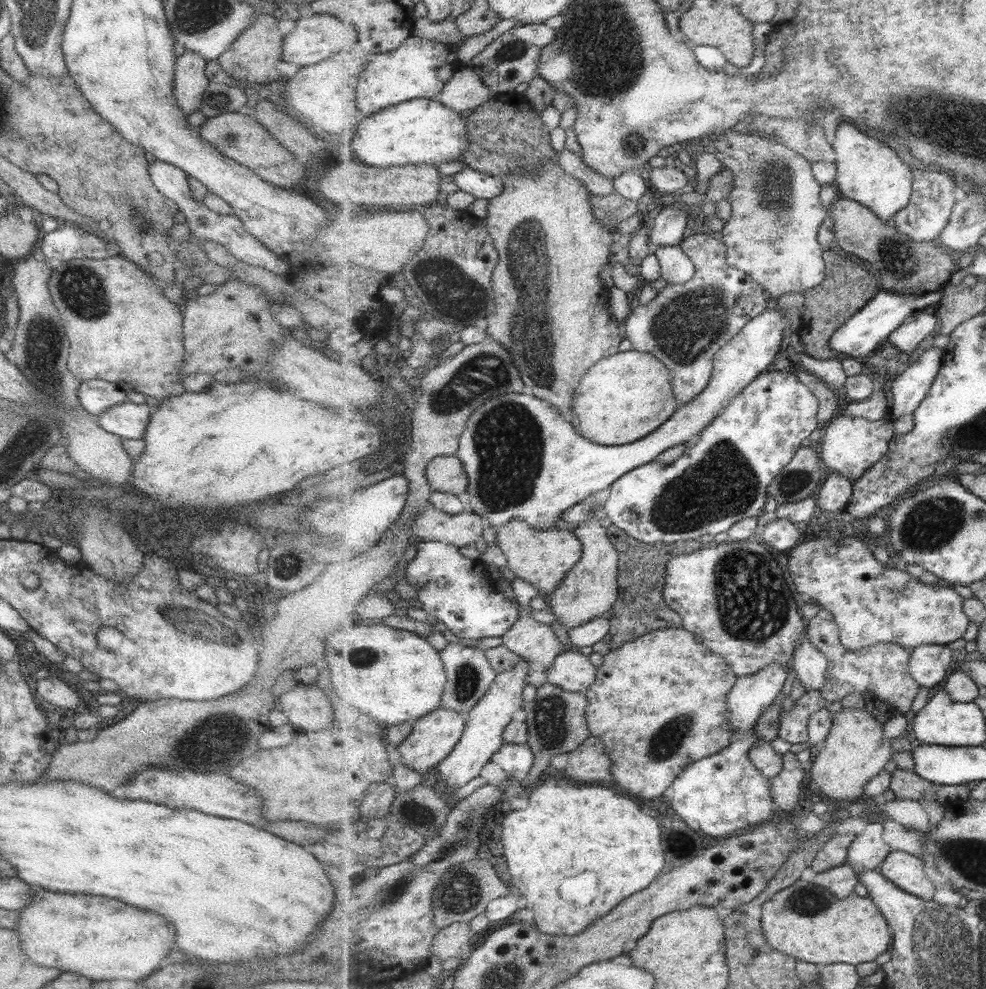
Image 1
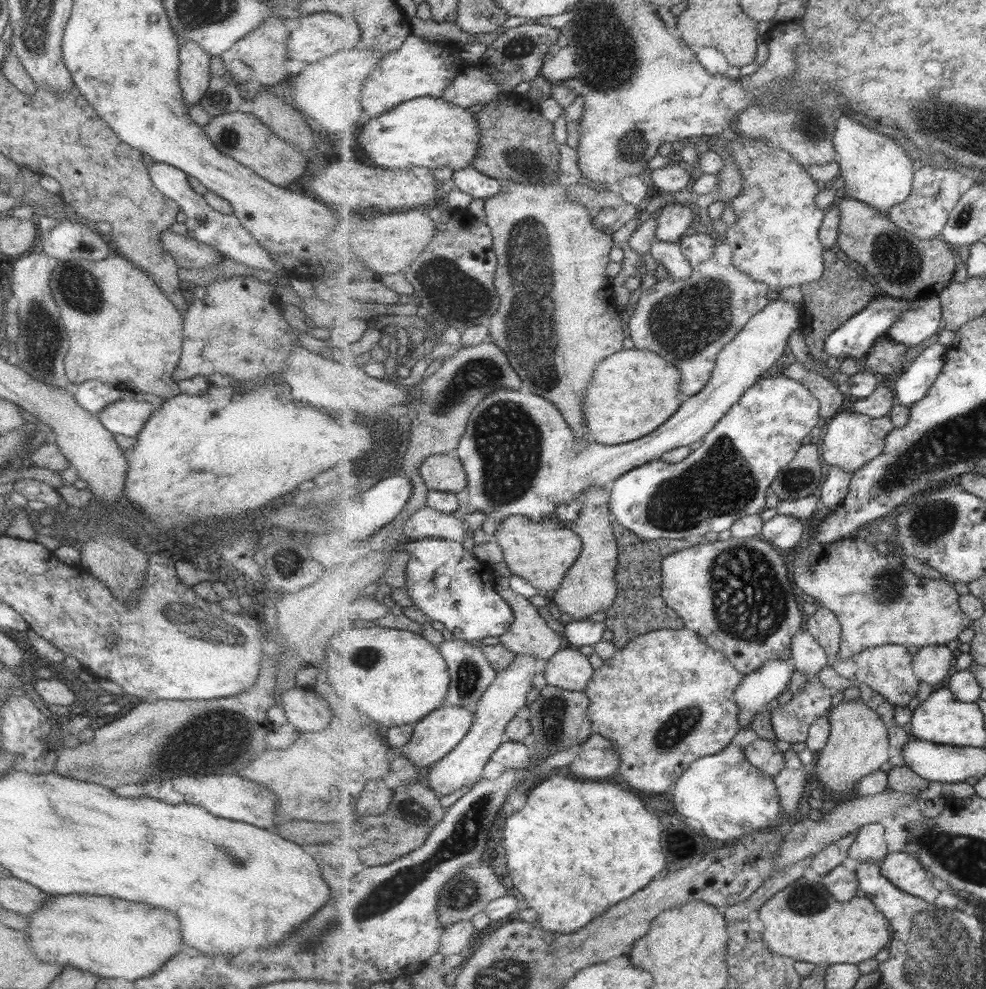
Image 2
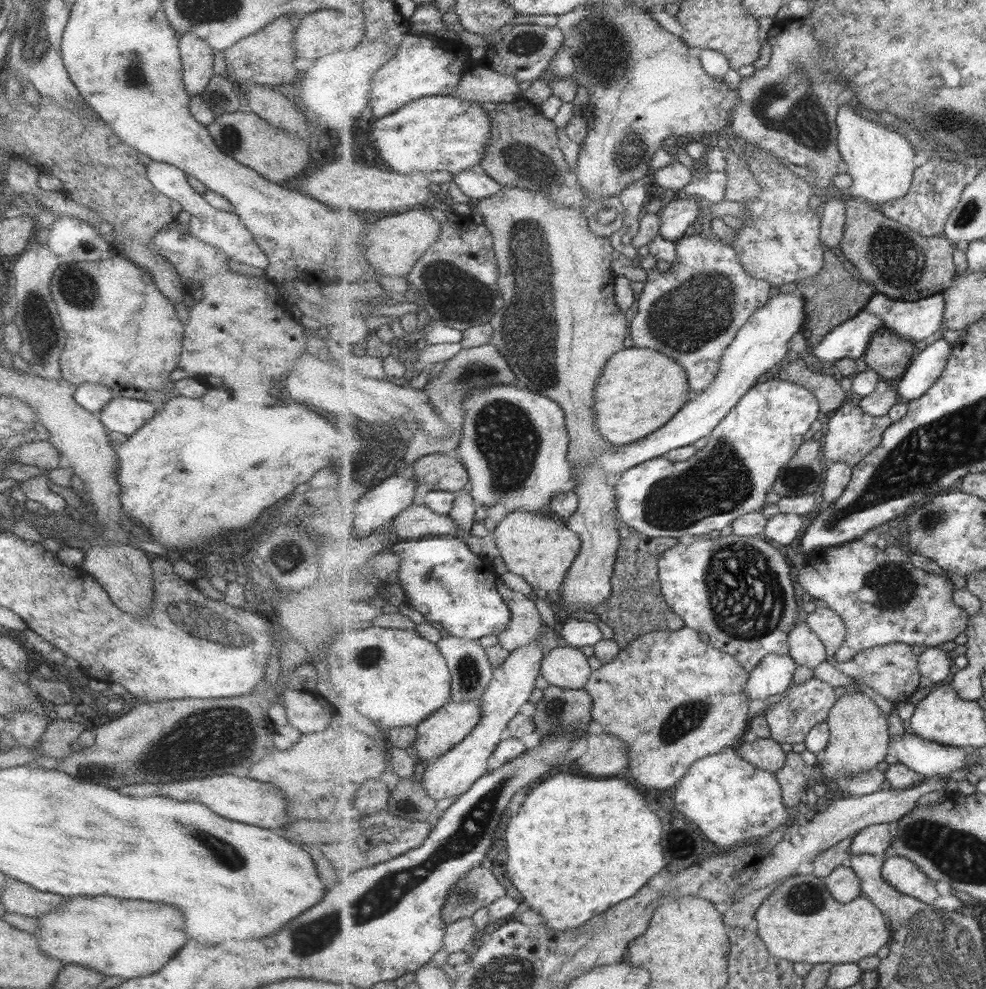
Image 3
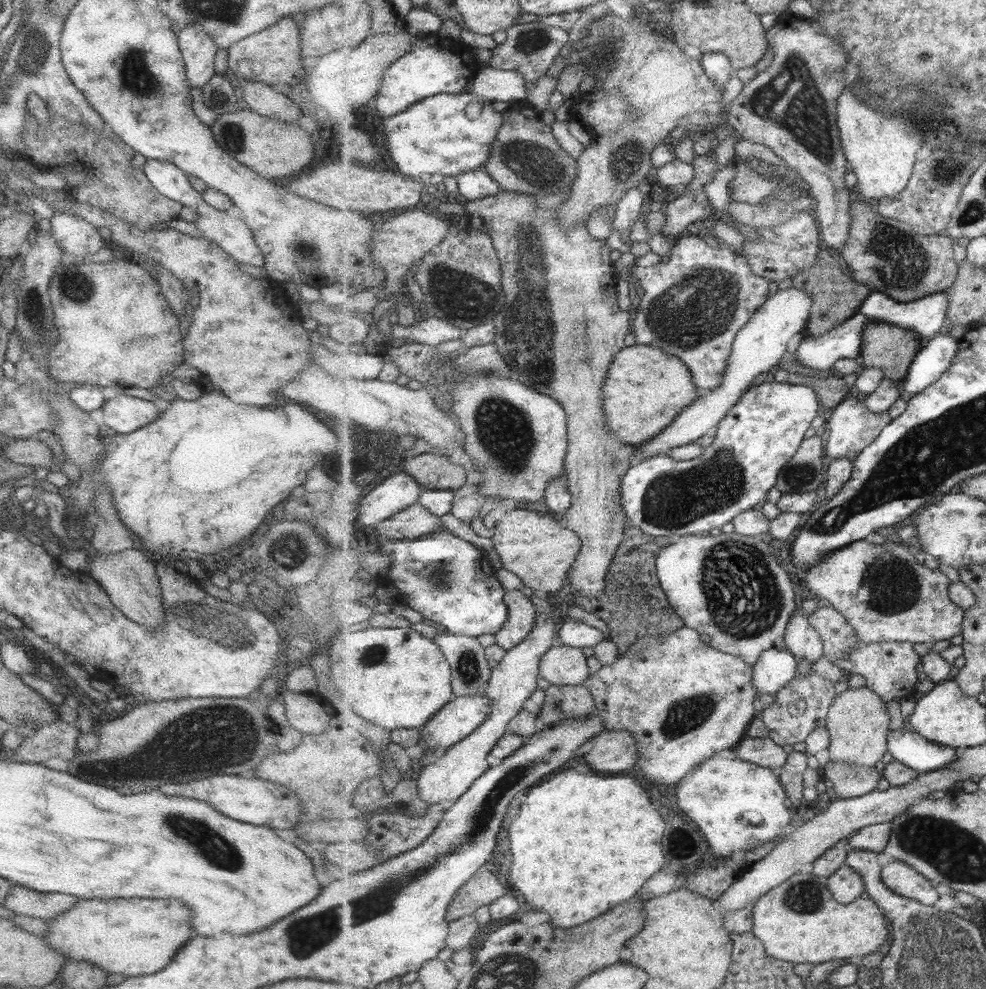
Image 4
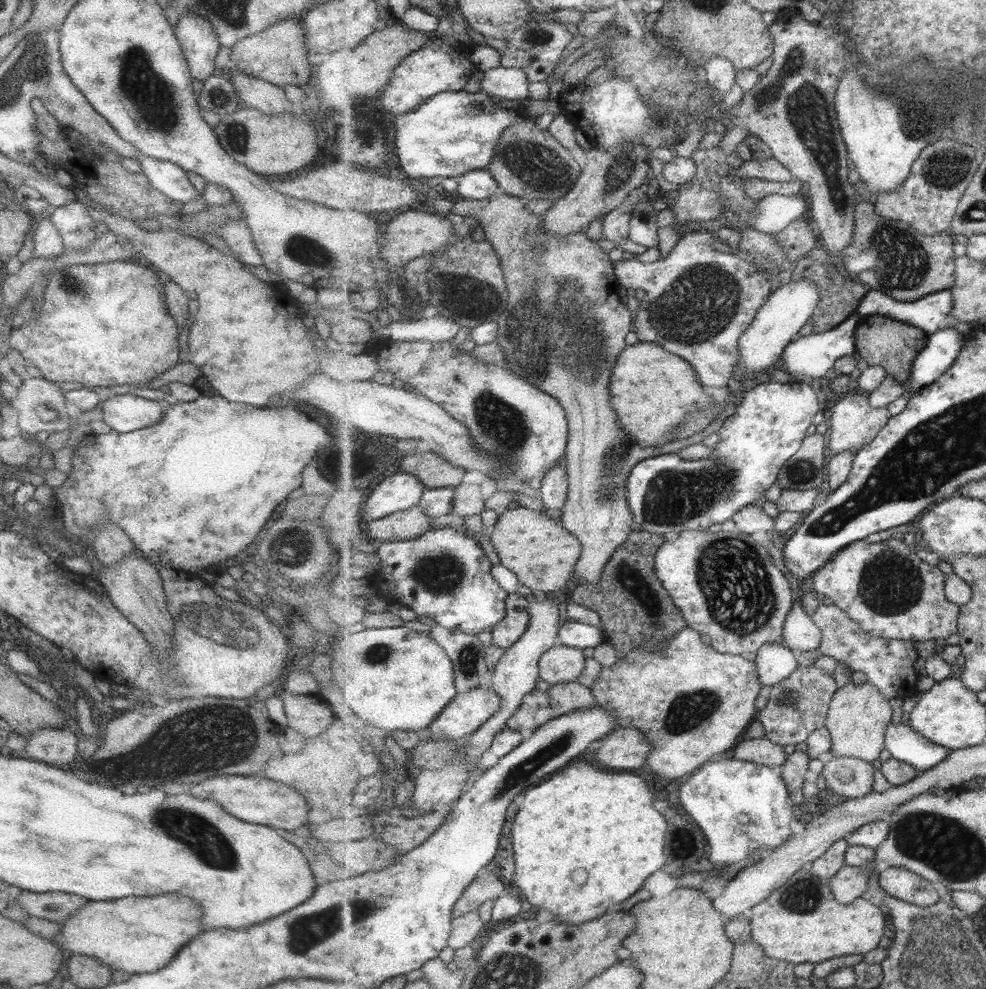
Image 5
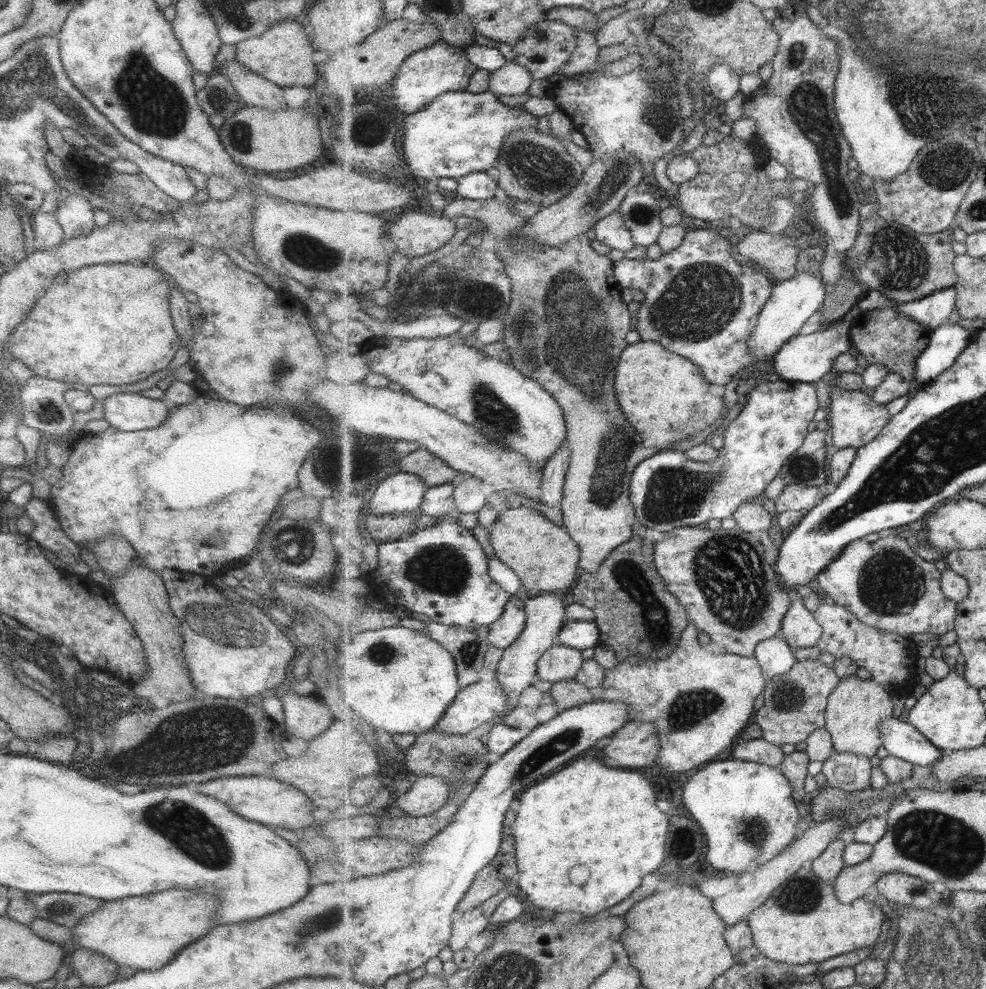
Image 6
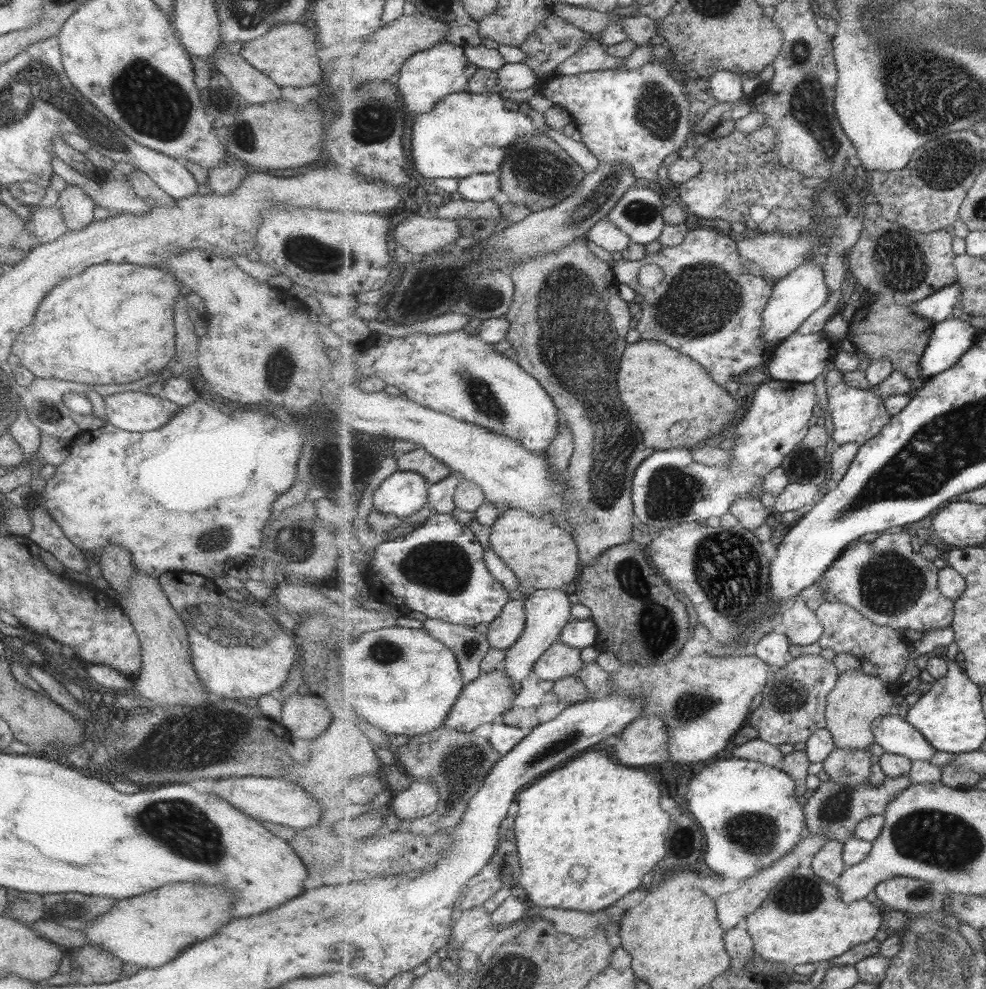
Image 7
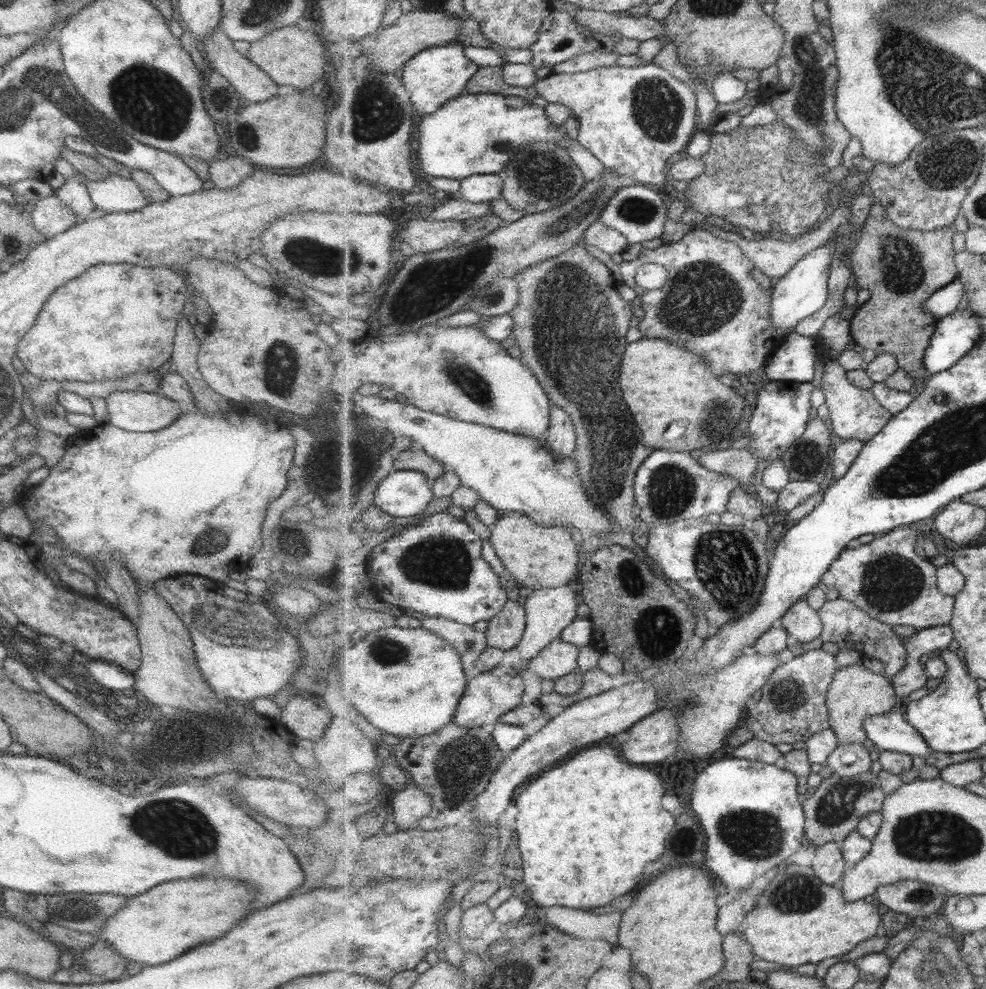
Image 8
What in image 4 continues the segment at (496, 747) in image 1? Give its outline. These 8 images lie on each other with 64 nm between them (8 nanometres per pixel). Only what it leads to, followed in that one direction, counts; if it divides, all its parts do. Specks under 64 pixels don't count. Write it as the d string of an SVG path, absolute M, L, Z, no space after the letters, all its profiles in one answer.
M537 612L536 628L529 634L529 637L516 648L507 651L501 663L492 669L492 677L484 691L486 698L491 700L491 710L493 710L491 715L487 717L481 728L450 747L444 756L437 758L436 762L426 764L420 772L419 793L428 806L435 806L435 804L443 802L457 803L474 785L475 780L490 770L487 756L495 744L505 736L511 720L522 712L524 704L538 689L537 680L539 680L539 675L541 676L542 659L557 643L555 641L555 620L552 615L546 618L544 614Z

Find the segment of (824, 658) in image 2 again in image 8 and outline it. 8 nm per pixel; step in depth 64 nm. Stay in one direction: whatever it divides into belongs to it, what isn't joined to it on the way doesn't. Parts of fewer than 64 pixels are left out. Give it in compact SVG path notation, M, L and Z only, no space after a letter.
M805 598L795 603L786 614L780 618L783 628L801 643L811 643L818 640L824 630L818 611L807 604Z

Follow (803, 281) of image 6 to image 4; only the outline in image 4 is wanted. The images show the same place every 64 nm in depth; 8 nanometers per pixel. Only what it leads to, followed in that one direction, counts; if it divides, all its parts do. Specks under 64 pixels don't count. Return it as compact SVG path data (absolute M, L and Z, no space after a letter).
M792 287L785 291L774 291L769 300L757 311L757 314L753 315L749 324L737 333L733 353L729 357L727 373L725 373L721 385L707 395L699 397L693 405L687 407L665 432L661 432L651 441L647 441L645 445L637 446L634 462L666 454L669 449L697 442L699 438L707 435L711 428L718 427L721 420L741 400L744 392L751 388L751 382L755 380L755 376L769 372L771 368L781 364L783 356L789 350L792 338L809 324L812 310L813 294L809 294L807 290Z

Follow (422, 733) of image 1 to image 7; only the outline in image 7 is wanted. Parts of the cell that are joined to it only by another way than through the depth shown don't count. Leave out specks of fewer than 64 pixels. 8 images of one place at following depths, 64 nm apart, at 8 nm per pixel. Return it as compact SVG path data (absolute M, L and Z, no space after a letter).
M501 667L487 675L482 674L474 682L467 683L453 711L447 717L444 727L459 730L459 732L472 732L481 724L493 725L500 721L505 713L514 708L515 700L517 700L517 692L510 678L509 672Z

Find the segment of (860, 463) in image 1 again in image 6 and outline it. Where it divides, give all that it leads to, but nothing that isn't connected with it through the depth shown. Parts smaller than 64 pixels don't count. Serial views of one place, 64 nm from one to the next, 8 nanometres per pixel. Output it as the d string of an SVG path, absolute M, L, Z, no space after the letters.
M832 372L829 378L827 378L829 384L830 400L829 405L829 426L832 430L832 444L838 449L848 448L853 446L853 448L863 448L863 446L873 442L875 438L879 437L880 432L889 425L889 422L892 421L892 414L889 412L888 406L885 404L877 404L873 400L873 395L867 394L861 390L845 390L839 386L839 380L837 377L839 374L837 372Z

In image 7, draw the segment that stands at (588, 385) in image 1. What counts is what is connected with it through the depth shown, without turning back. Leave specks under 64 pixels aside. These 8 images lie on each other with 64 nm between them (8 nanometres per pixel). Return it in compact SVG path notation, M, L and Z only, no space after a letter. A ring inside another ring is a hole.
M643 340L631 343L627 346L629 350L625 352L623 364L621 364L621 372L619 372L619 390L621 390L621 398L627 406L627 410L633 416L633 422L639 424L639 428L645 434L644 446L658 450L671 450L671 448L697 448L695 444L703 442L705 438L709 438L713 432L720 432L733 420L733 414L737 412L739 404L735 404L735 399L731 398L731 394L725 390L721 384L717 384L709 370L697 360L685 356L679 350L673 350L671 346L667 346L665 342L655 340ZM683 404L689 406L691 414L683 418ZM677 422L687 422L687 432L679 438L669 438L671 428Z

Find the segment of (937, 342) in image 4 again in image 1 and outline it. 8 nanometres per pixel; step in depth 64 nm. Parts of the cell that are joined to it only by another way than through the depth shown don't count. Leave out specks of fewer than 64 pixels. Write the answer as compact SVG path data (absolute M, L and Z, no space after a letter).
M931 347L915 363L894 378L893 404L889 413L892 421L915 414L921 402L928 397L944 365L944 356L944 349Z

